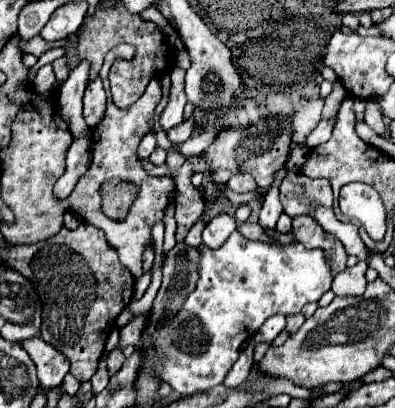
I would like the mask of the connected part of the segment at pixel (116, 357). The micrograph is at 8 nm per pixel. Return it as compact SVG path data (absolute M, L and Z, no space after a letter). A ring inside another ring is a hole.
M115 349L111 355L109 355L109 359L107 359L107 369L109 369L109 377L113 377L119 369L121 369L121 365L123 365L123 361L125 361L125 355L121 353L121 349Z

